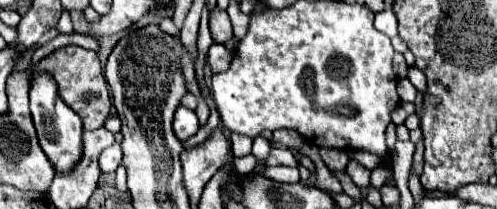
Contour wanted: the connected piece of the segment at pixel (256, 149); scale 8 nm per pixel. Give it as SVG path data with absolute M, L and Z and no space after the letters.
M257 137L255 141L253 141L253 155L255 155L255 159L257 161L263 161L263 159L267 159L269 157L269 151L271 151L271 143L267 141L267 139L263 139L263 137Z

